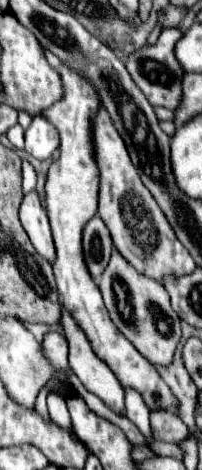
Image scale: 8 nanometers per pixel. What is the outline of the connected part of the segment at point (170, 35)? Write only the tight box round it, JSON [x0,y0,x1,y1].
[126,28,184,110]

